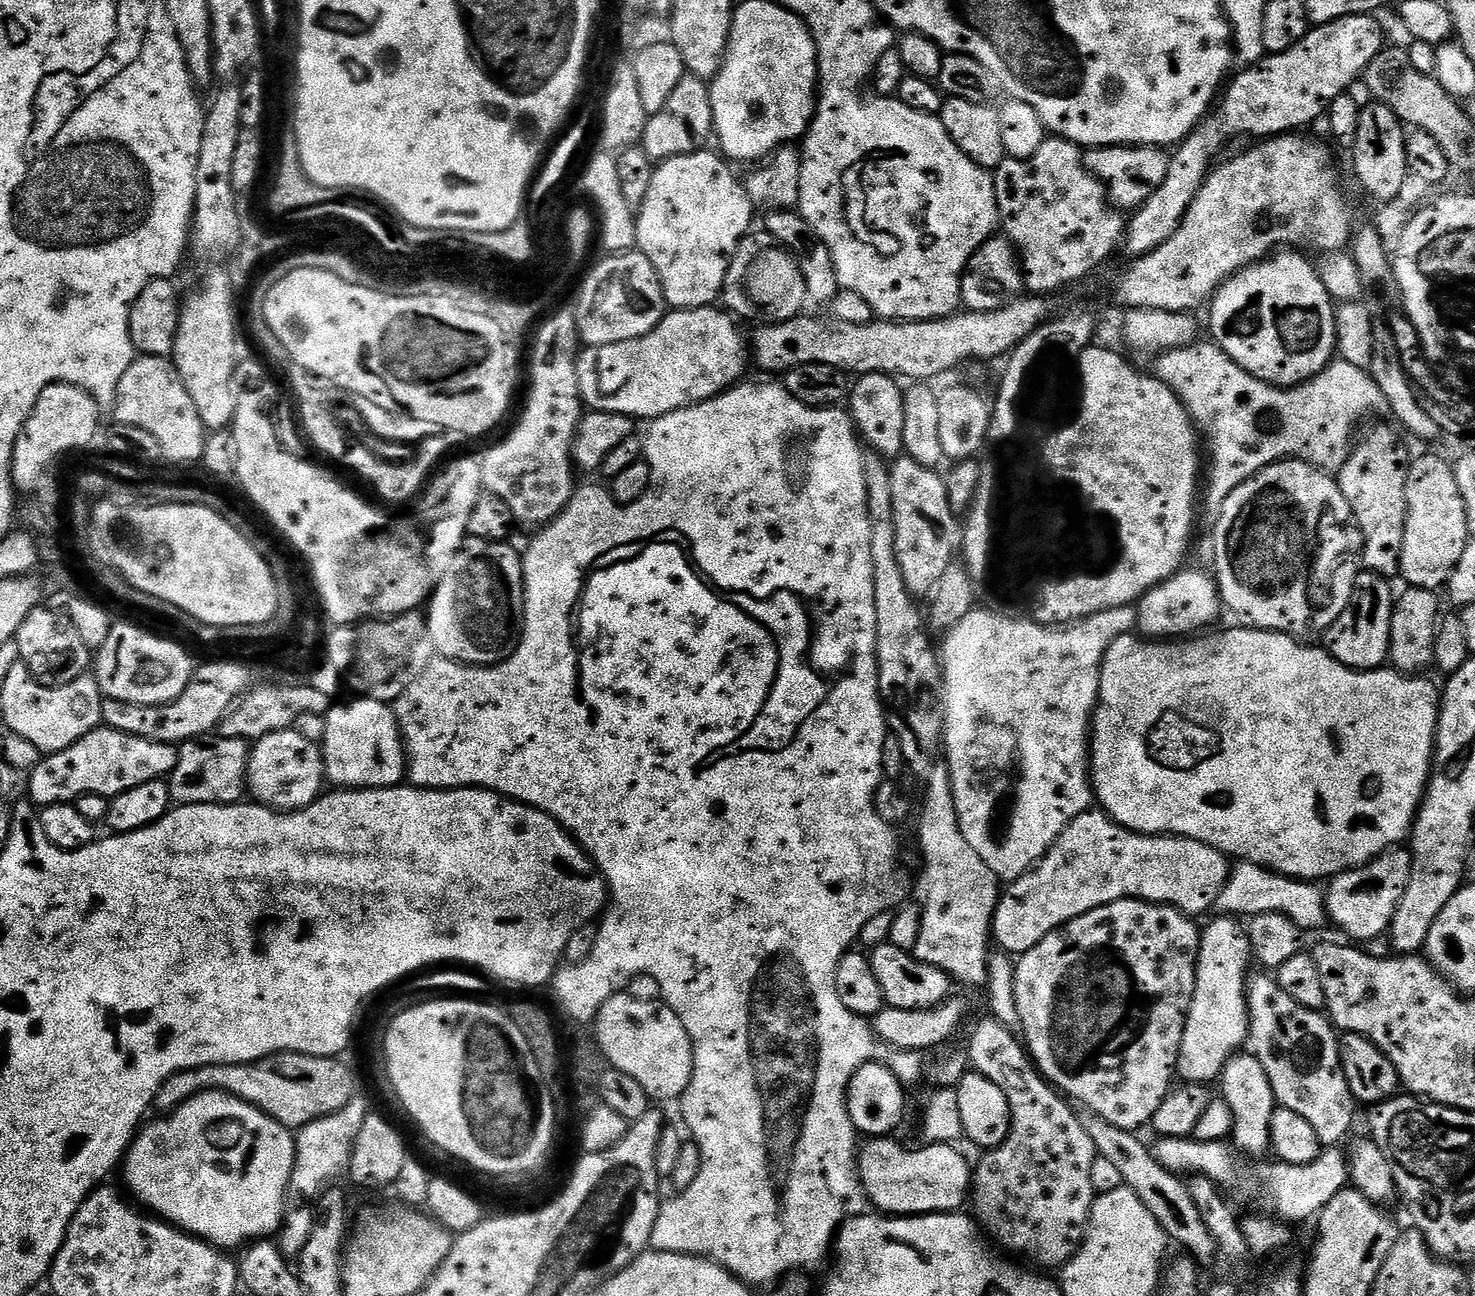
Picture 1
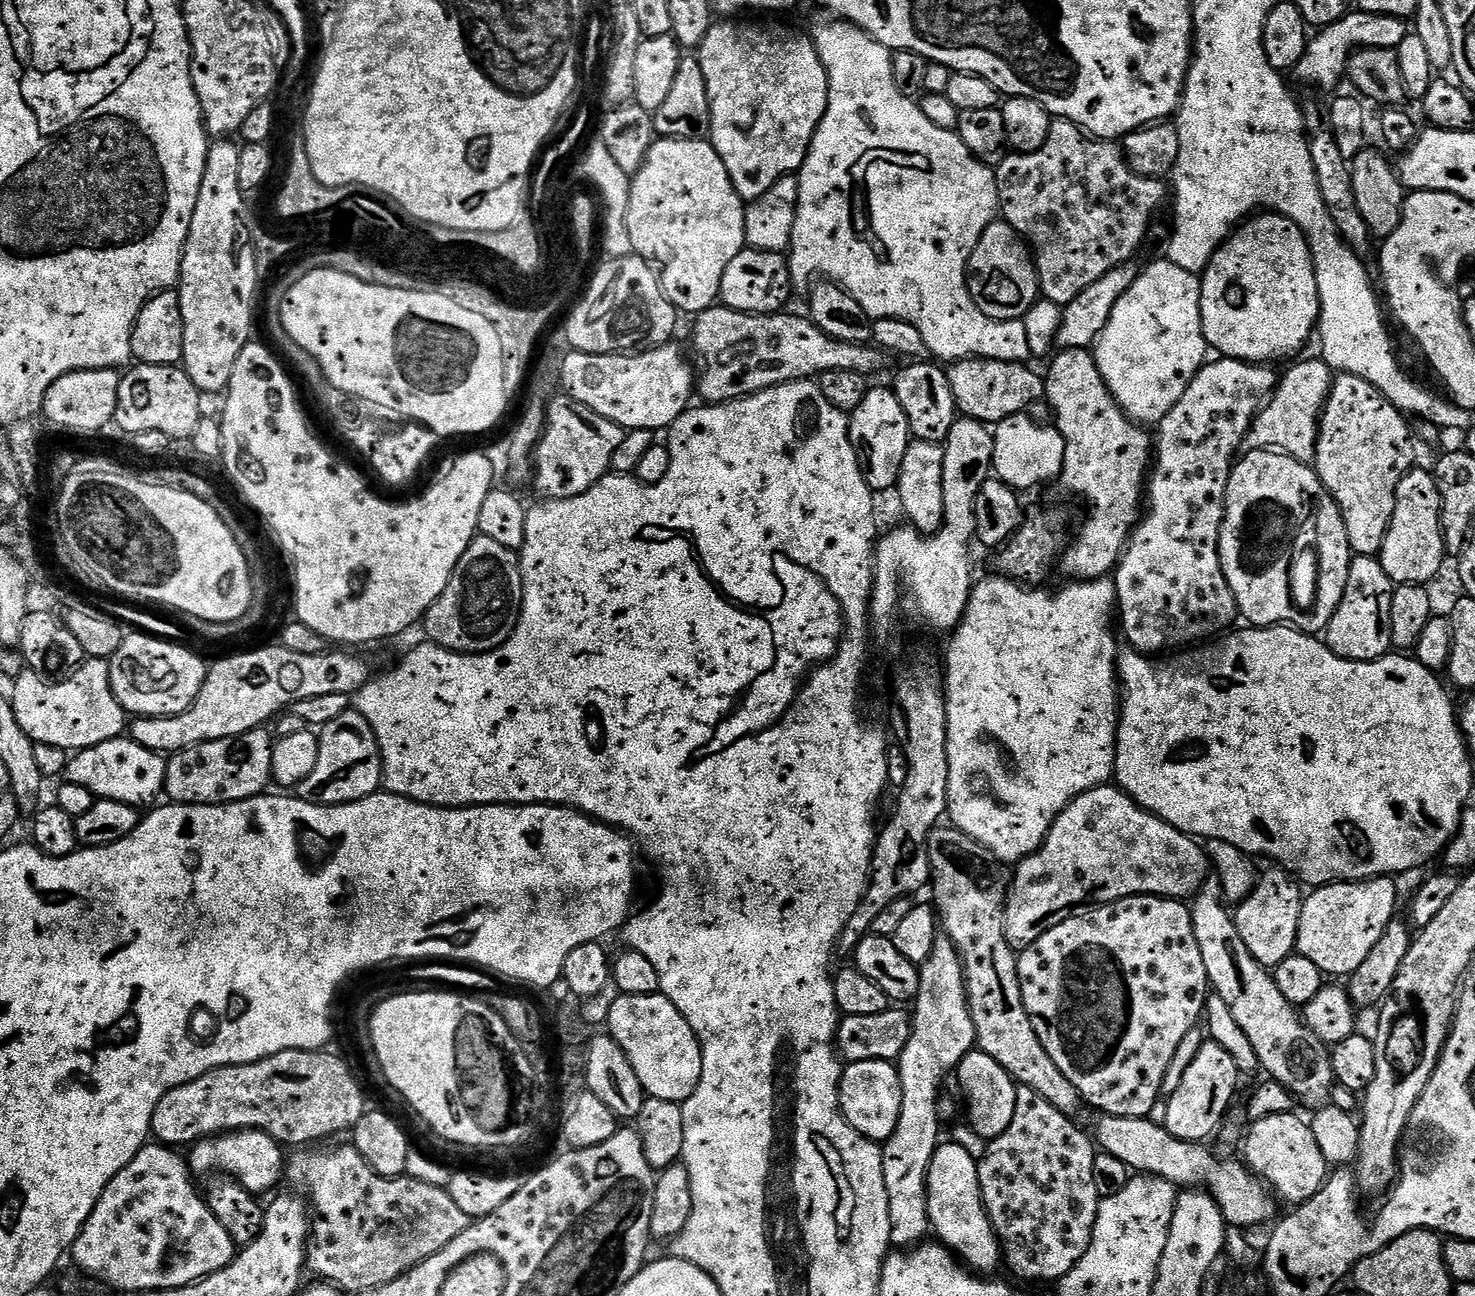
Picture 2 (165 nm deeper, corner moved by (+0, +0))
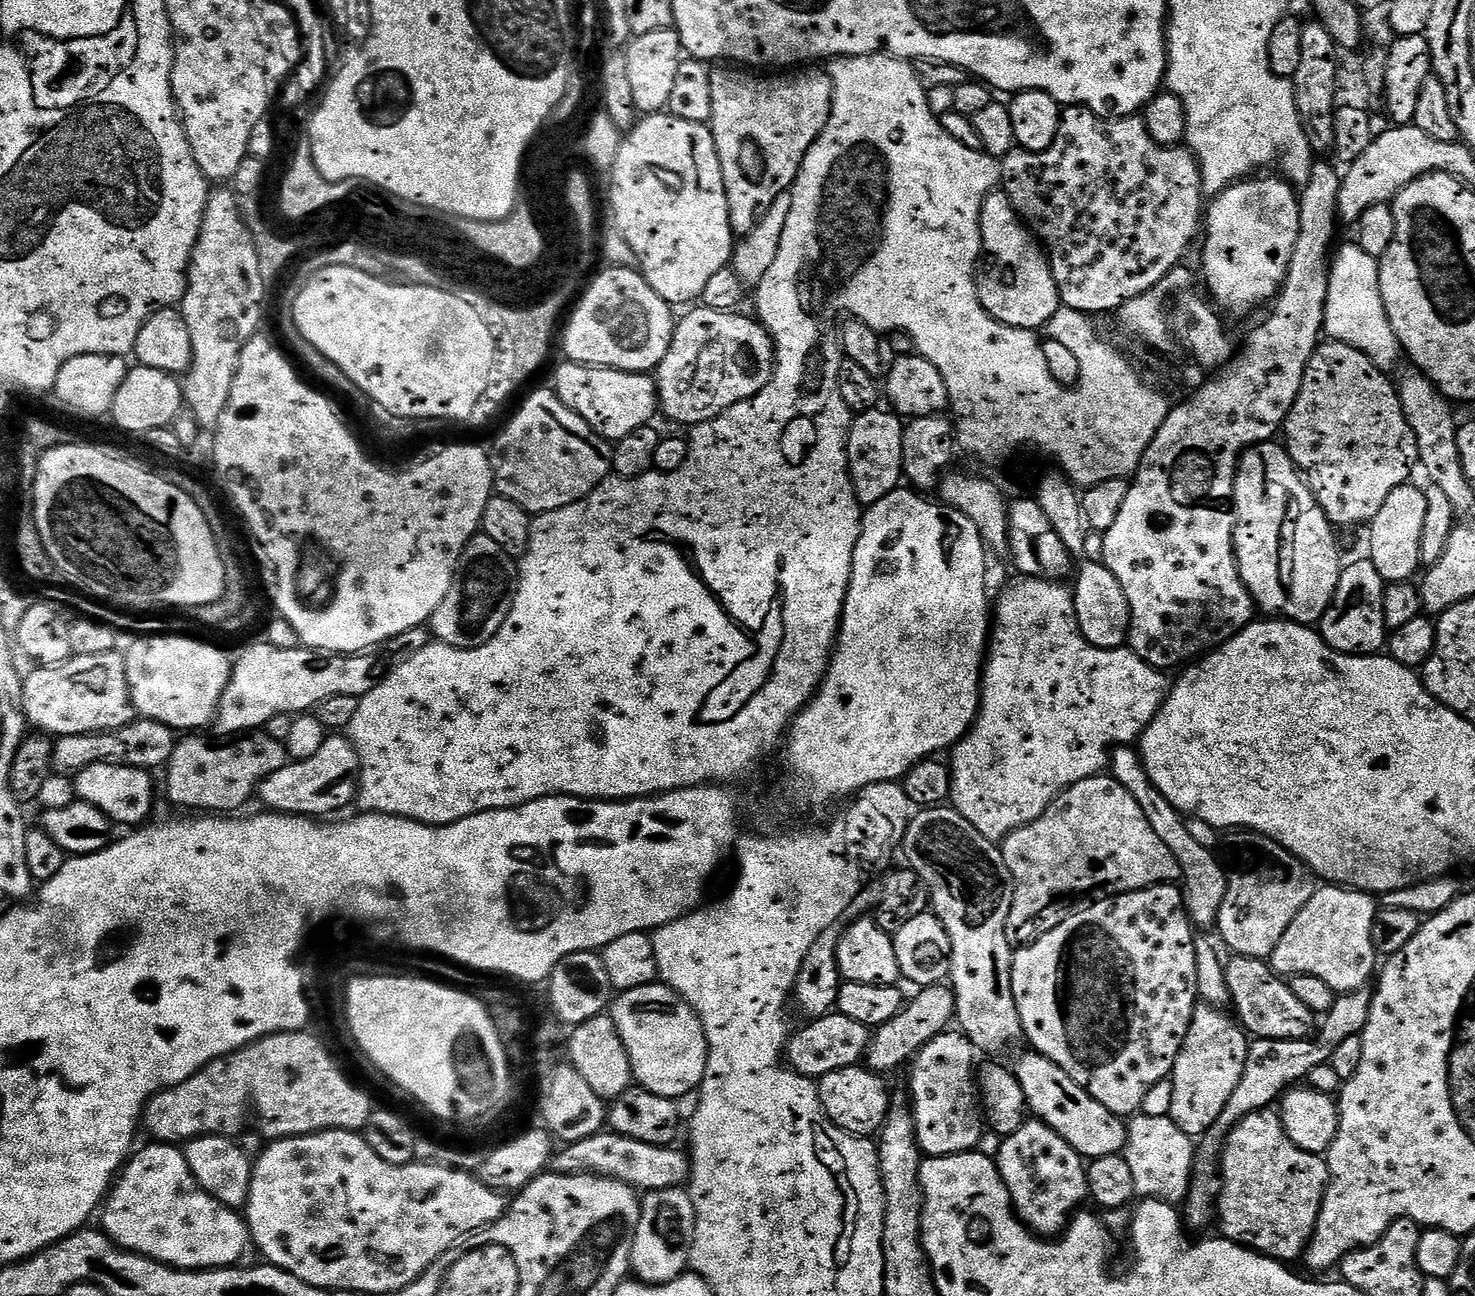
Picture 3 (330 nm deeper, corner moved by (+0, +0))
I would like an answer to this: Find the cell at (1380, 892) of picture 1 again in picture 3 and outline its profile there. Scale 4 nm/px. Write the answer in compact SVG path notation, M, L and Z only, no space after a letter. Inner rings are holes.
M1343 886L1317 887L1310 902L1302 906L1272 951L1272 971L1281 978L1314 974L1314 978L1322 978L1322 982L1338 994L1356 992L1365 987L1378 968L1378 957L1372 945L1372 927L1378 904L1372 900L1375 899L1367 892Z

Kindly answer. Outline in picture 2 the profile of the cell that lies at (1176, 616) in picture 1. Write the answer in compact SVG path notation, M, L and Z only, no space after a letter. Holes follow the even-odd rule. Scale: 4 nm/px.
M1216 358L1198 369L1180 401L1160 419L1160 433L1154 436L1154 467L1146 480L1146 515L1132 529L1128 547L1114 569L1118 620L1120 616L1124 636L1135 651L1164 654L1160 652L1167 648L1184 650L1227 633L1238 620L1236 599L1222 574L1220 531L1232 465L1256 415L1276 390L1278 372L1272 368Z

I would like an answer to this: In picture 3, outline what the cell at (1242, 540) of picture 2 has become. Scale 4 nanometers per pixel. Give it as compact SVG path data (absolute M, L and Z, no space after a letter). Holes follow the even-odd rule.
M1269 442L1256 444L1240 457L1236 465L1236 491L1234 511L1236 514L1236 565L1240 567L1240 577L1252 595L1253 605L1264 614L1279 614L1288 608L1284 600L1282 583L1282 561L1280 549L1286 531L1284 520L1284 496L1288 488L1296 488L1301 479L1296 463L1288 456L1283 443Z

